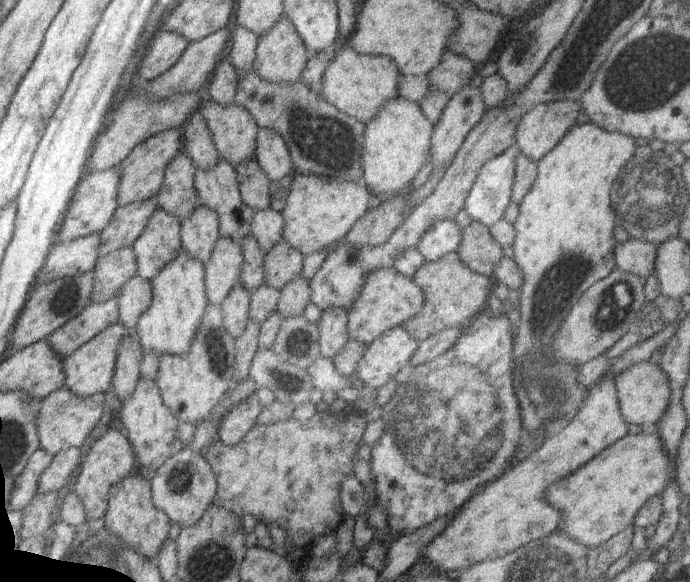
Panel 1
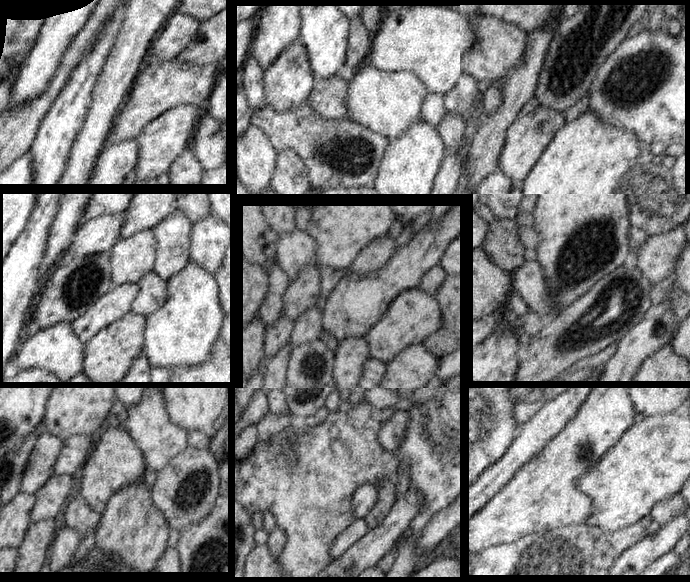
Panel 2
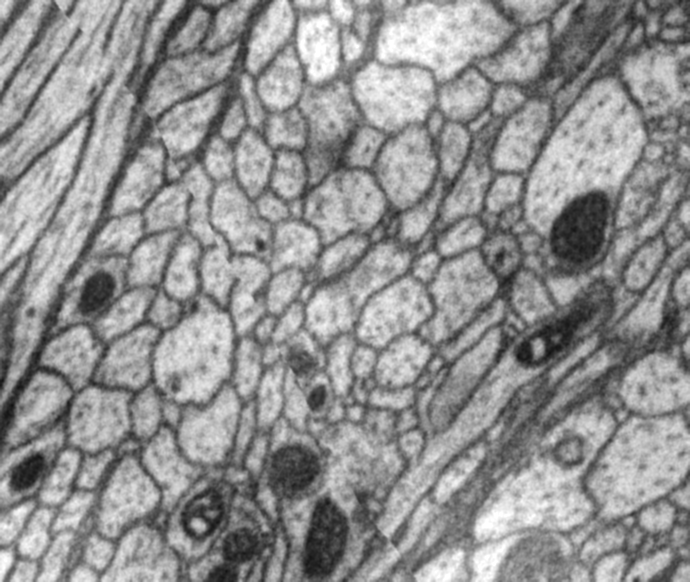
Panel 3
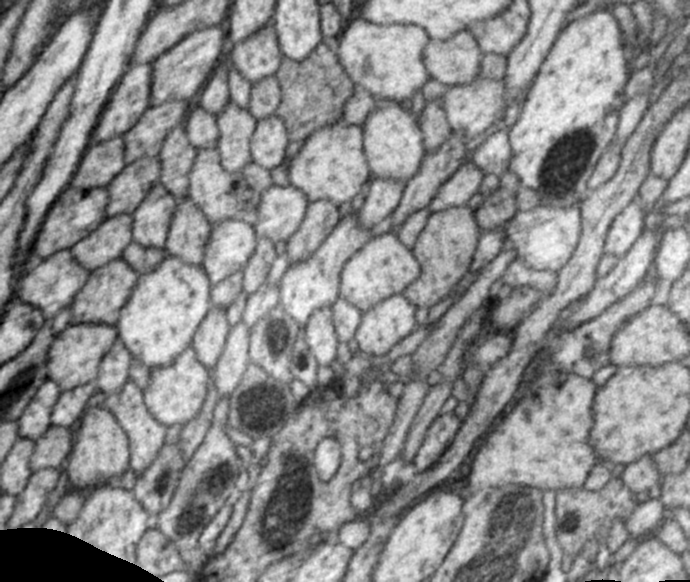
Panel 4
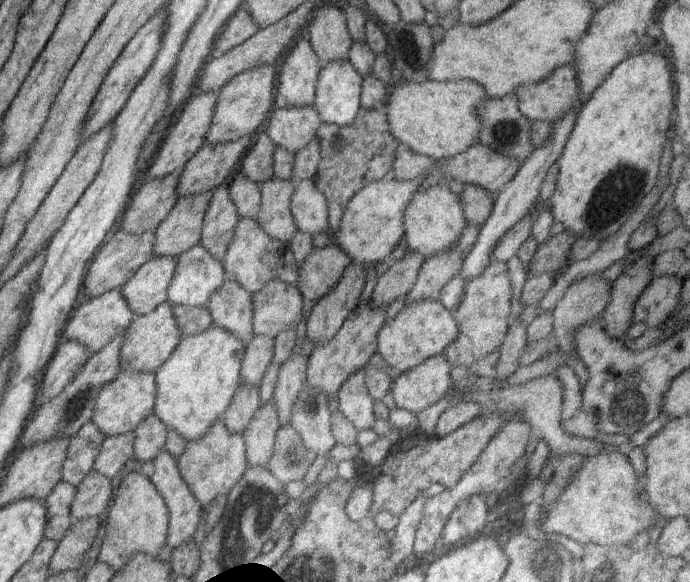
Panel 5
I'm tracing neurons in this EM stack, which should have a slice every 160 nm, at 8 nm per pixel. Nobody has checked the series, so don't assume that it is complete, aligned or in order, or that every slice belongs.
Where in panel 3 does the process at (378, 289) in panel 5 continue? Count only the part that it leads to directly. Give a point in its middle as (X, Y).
(414, 223)

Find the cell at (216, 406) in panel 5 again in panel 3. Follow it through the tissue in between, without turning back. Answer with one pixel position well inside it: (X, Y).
(190, 362)

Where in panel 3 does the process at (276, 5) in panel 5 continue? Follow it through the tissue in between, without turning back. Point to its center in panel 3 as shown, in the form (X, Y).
(229, 24)

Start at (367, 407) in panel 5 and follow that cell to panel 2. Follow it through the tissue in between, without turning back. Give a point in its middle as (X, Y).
(352, 353)

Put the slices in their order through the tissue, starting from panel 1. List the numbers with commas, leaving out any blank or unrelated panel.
1, 2, 3, 4, 5

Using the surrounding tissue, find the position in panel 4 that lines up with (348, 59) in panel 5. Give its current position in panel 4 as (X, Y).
(315, 6)

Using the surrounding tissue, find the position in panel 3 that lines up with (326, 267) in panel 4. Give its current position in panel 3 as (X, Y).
(351, 312)

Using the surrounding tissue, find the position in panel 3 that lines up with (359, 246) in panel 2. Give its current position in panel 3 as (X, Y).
(341, 227)

